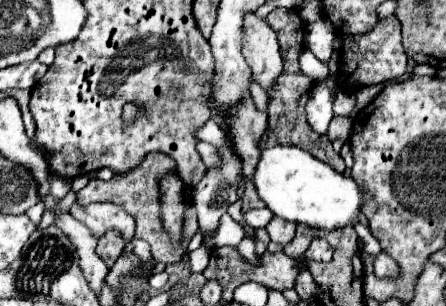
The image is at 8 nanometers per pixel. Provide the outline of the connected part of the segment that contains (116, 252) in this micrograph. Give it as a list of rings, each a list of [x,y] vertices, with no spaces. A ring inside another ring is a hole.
[[[108,232],[104,238],[98,240],[96,254],[106,262],[108,268],[112,268],[112,264],[122,254],[122,250],[124,250],[124,240],[120,240],[120,236],[116,236],[116,232]]]

